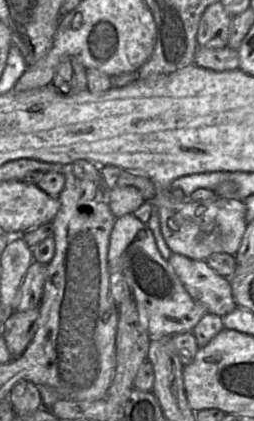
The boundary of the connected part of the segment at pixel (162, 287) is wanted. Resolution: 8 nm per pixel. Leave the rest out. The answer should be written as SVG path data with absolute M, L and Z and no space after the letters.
M134 213L116 218L110 234L107 260L109 272L119 272L125 278L151 339L171 338L179 333L192 332L203 316L208 314L205 306L193 300L168 261L162 257L148 224L139 220Z

